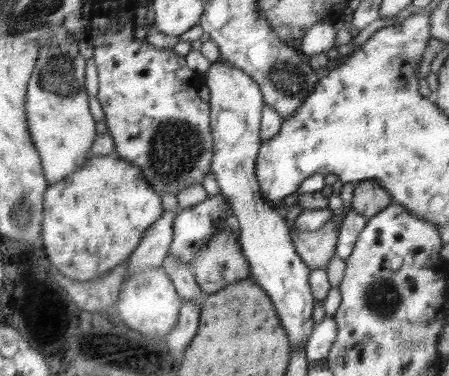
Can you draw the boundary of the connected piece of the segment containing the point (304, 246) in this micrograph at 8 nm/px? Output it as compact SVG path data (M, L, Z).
M338 195L338 211L316 231L302 231L296 227L290 228L290 237L295 245L298 256L310 269L327 269L330 258L335 256L335 248L338 241L339 225L342 219L340 214L344 214L344 201Z

